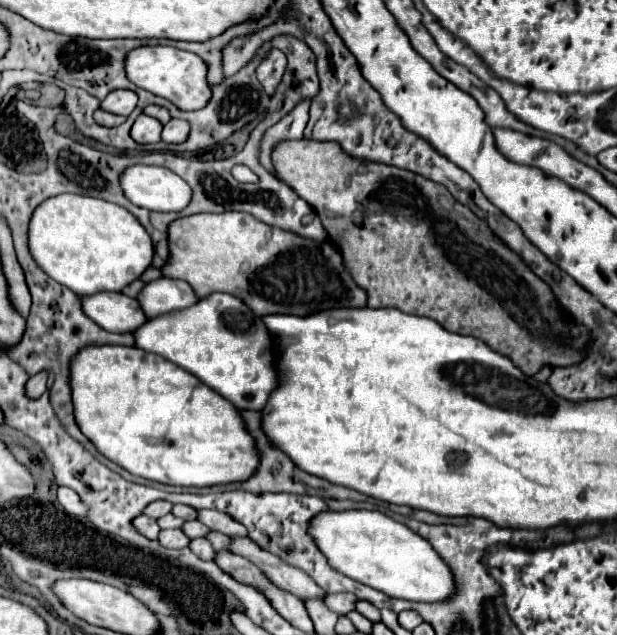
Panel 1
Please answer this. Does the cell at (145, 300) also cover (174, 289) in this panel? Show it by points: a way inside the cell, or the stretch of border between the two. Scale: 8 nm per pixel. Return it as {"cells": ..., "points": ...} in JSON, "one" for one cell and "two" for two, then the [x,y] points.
{"cells":"one","points":[[158,291]]}

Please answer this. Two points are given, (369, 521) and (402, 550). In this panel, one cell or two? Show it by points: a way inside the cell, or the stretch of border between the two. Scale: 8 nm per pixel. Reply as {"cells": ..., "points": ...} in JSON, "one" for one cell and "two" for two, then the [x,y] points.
{"cells":"one","points":[[387,534]]}

